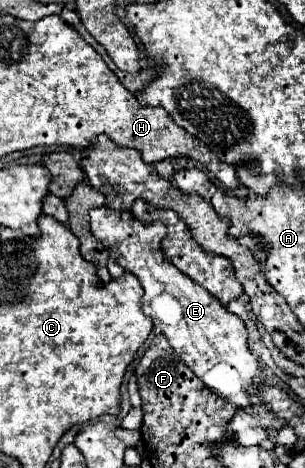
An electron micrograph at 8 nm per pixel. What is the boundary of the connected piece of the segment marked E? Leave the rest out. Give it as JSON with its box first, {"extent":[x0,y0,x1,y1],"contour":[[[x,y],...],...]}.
{"extent":[90,205,262,409],"contour":[[[104,205],[104,207],[94,207],[90,211],[90,227],[92,227],[94,237],[98,241],[102,241],[104,245],[108,245],[116,253],[118,265],[124,267],[126,271],[134,273],[140,279],[140,283],[144,287],[142,311],[154,321],[154,327],[168,339],[168,343],[174,347],[174,351],[180,355],[180,359],[194,371],[194,375],[198,379],[204,381],[204,385],[208,389],[212,389],[222,399],[246,409],[248,403],[250,403],[248,389],[256,385],[258,375],[262,373],[258,361],[254,359],[254,355],[248,349],[246,327],[244,327],[242,319],[236,317],[234,313],[230,313],[224,305],[220,305],[214,295],[204,291],[204,287],[196,285],[190,277],[186,277],[182,271],[178,271],[172,263],[168,263],[164,259],[162,245],[160,245],[164,235],[166,235],[164,223],[160,223],[160,221],[140,223],[130,211],[120,211],[118,213],[118,211],[112,211],[110,207]]]}

